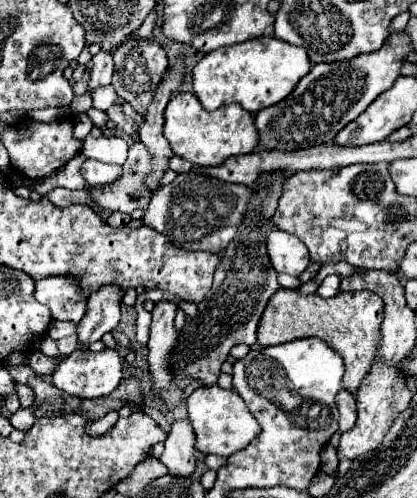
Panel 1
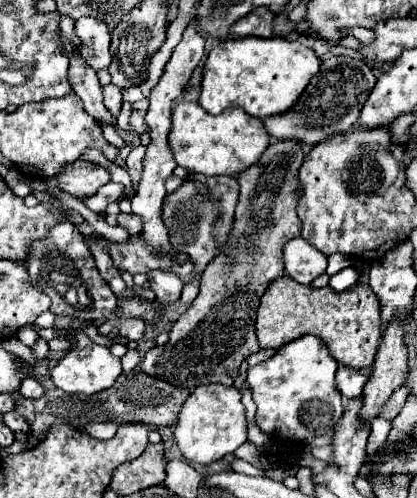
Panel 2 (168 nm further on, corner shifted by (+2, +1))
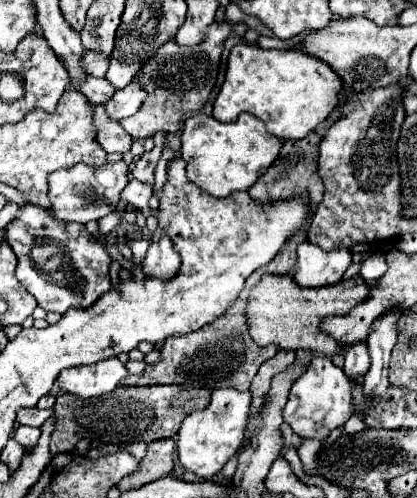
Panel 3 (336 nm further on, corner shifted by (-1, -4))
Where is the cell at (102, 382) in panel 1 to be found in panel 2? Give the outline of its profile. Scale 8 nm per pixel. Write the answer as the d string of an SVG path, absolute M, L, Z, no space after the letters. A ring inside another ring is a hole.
M77 331L75 339L77 345L53 367L51 371L53 383L67 393L83 393L83 395L93 395L103 389L109 389L115 383L115 379L121 375L121 359L115 357L109 351L109 347L93 343L83 331Z

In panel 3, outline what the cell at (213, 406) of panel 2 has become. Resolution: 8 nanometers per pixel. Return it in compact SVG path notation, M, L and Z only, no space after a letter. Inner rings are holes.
M232 388L212 390L210 404L204 410L188 414L178 430L176 448L180 464L204 480L210 480L214 474L218 474L224 468L224 464L232 456L236 456L244 440L248 412L250 412L250 392L238 392Z

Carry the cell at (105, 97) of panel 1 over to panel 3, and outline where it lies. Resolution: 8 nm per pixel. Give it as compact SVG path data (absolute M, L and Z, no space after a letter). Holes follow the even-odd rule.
M84 52L84 60L86 60L86 66L88 66L88 72L90 76L96 76L96 78L104 78L106 76L106 70L108 70L108 58L104 58L104 54L92 54L92 52Z

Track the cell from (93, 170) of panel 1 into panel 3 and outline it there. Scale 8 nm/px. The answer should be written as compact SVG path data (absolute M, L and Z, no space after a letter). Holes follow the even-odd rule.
M124 160L120 162L108 162L104 166L88 166L88 164L74 164L72 168L56 170L48 176L48 198L52 202L54 218L64 222L80 222L86 224L90 220L100 220L102 216L110 214L118 200L120 192L128 184L128 164Z

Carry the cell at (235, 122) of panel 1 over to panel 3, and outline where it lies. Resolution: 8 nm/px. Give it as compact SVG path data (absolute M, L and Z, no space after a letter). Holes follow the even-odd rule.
M242 112L236 122L224 124L208 114L194 114L184 120L180 156L186 162L188 180L202 186L206 192L222 198L236 190L248 190L264 168L278 156L282 140L270 134L256 116Z

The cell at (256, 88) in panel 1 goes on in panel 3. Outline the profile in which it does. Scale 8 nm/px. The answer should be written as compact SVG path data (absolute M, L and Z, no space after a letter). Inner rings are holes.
M240 42L230 50L224 84L214 100L212 116L220 122L234 122L240 112L250 112L256 118L260 118L266 124L268 132L278 136L280 140L298 140L304 138L308 132L312 132L320 122L328 118L328 114L338 104L336 94L340 86L342 86L340 78L326 62L302 50L264 50L258 44Z

